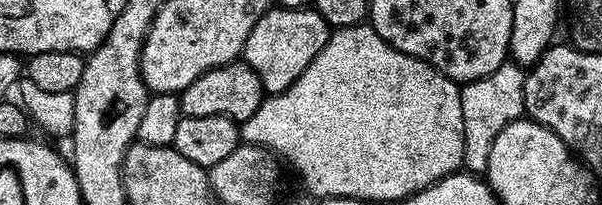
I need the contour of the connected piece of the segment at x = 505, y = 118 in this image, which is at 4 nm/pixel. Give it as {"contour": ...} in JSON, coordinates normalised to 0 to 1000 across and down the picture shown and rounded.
{"contour":[[[857,307],[829,322],[816,366],[802,385],[771,400],[764,420],[769,502],[769,678],[772,683],[771,820],[787,854],[804,849],[809,776],[816,756],[816,698],[829,663],[829,639],[850,590],[867,585],[872,522],[874,341]]]}

